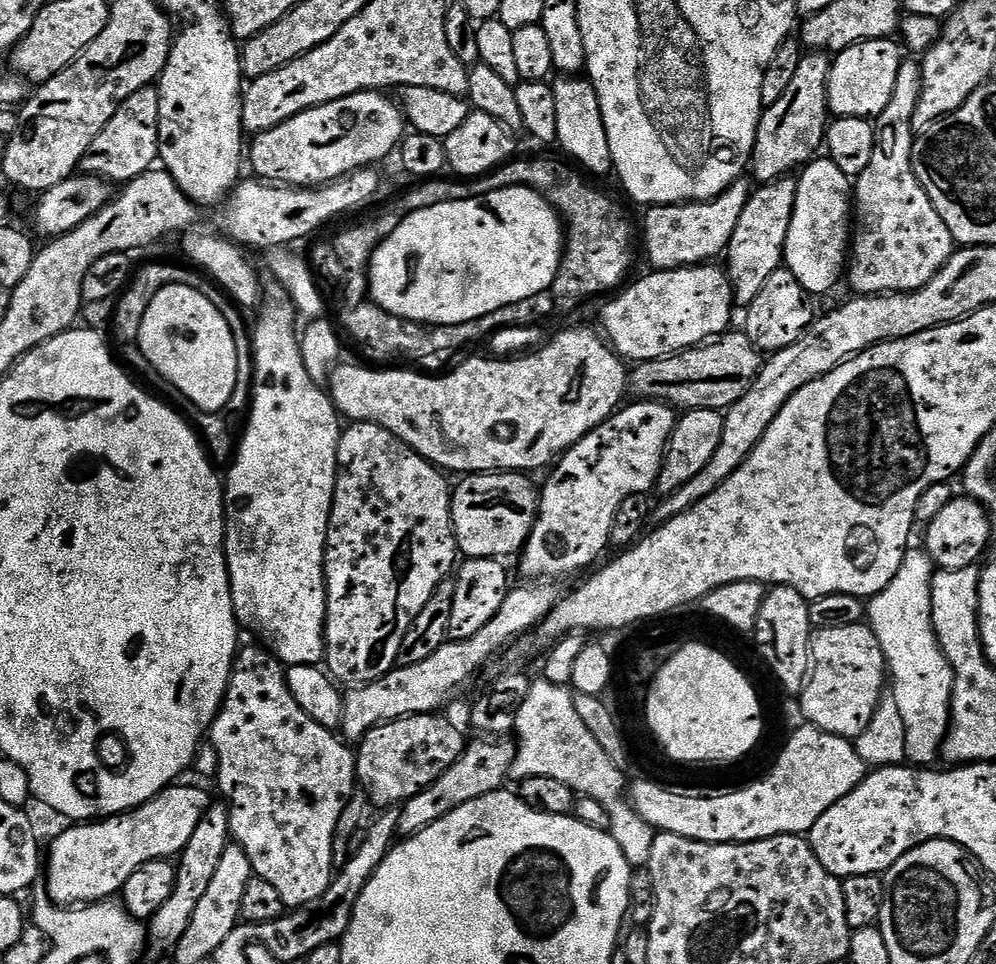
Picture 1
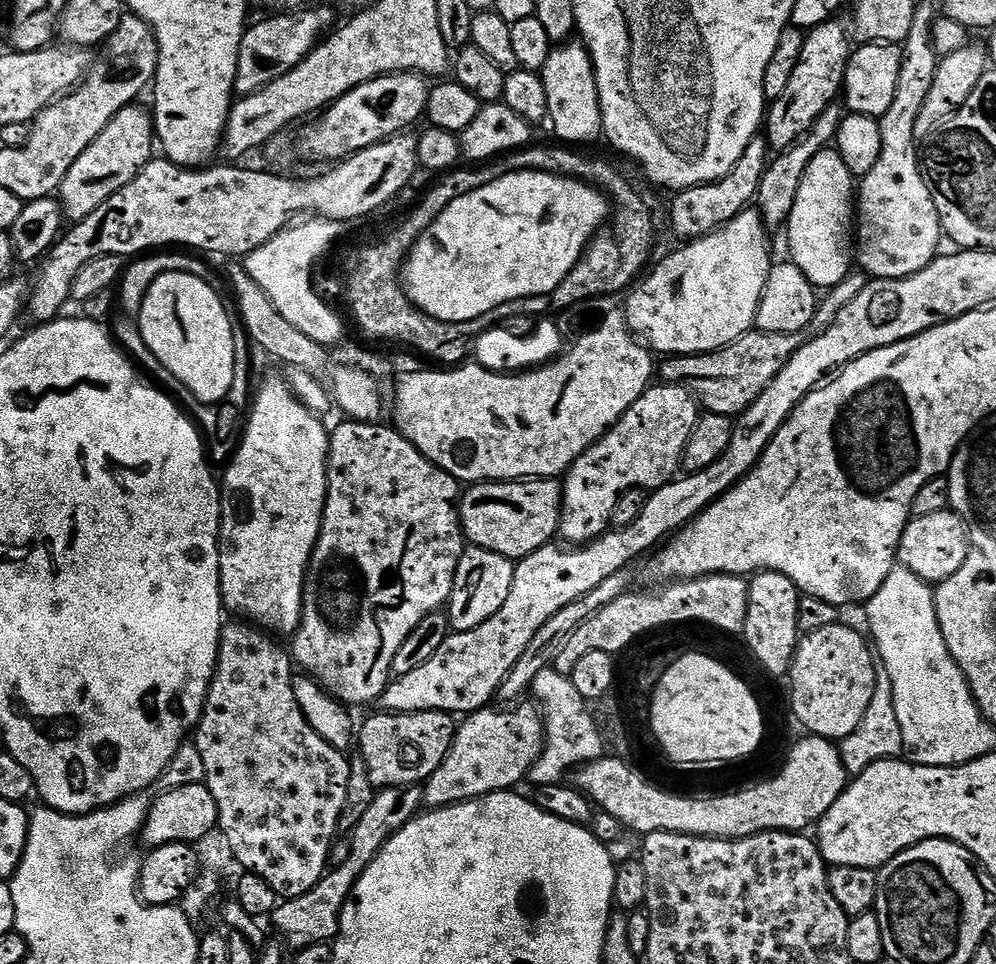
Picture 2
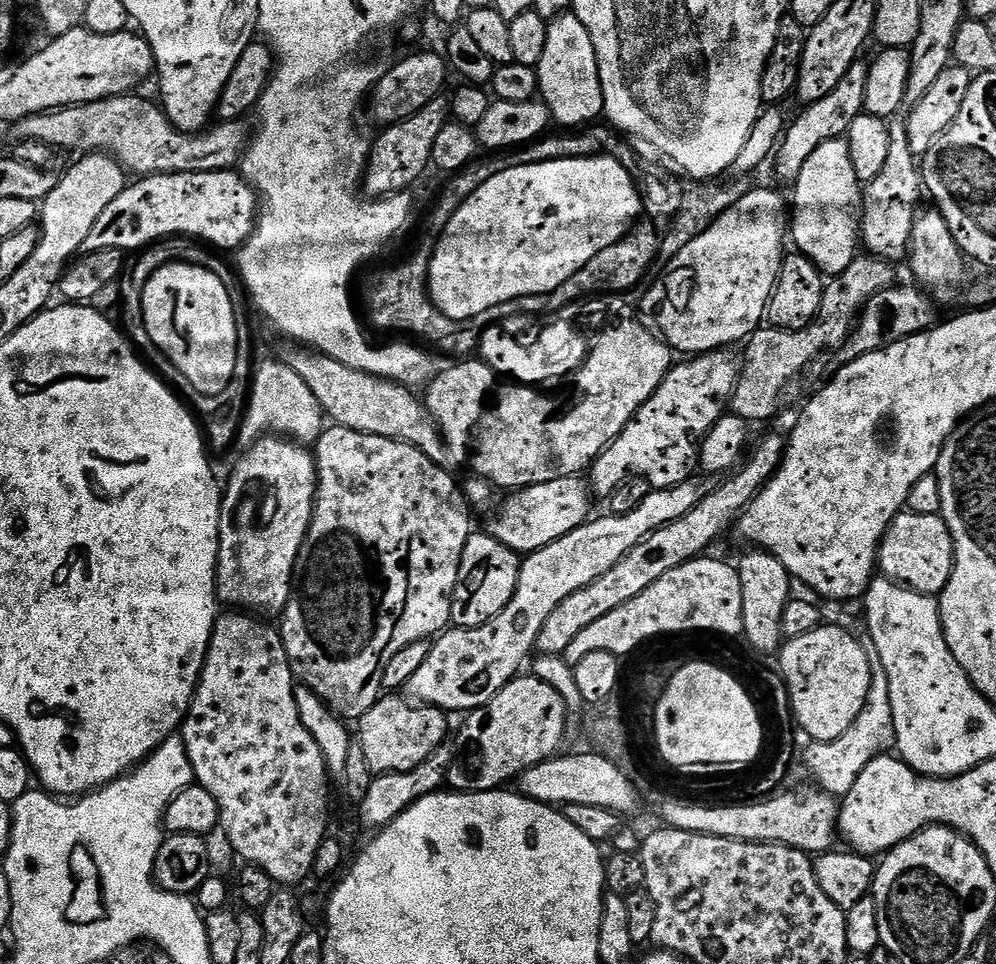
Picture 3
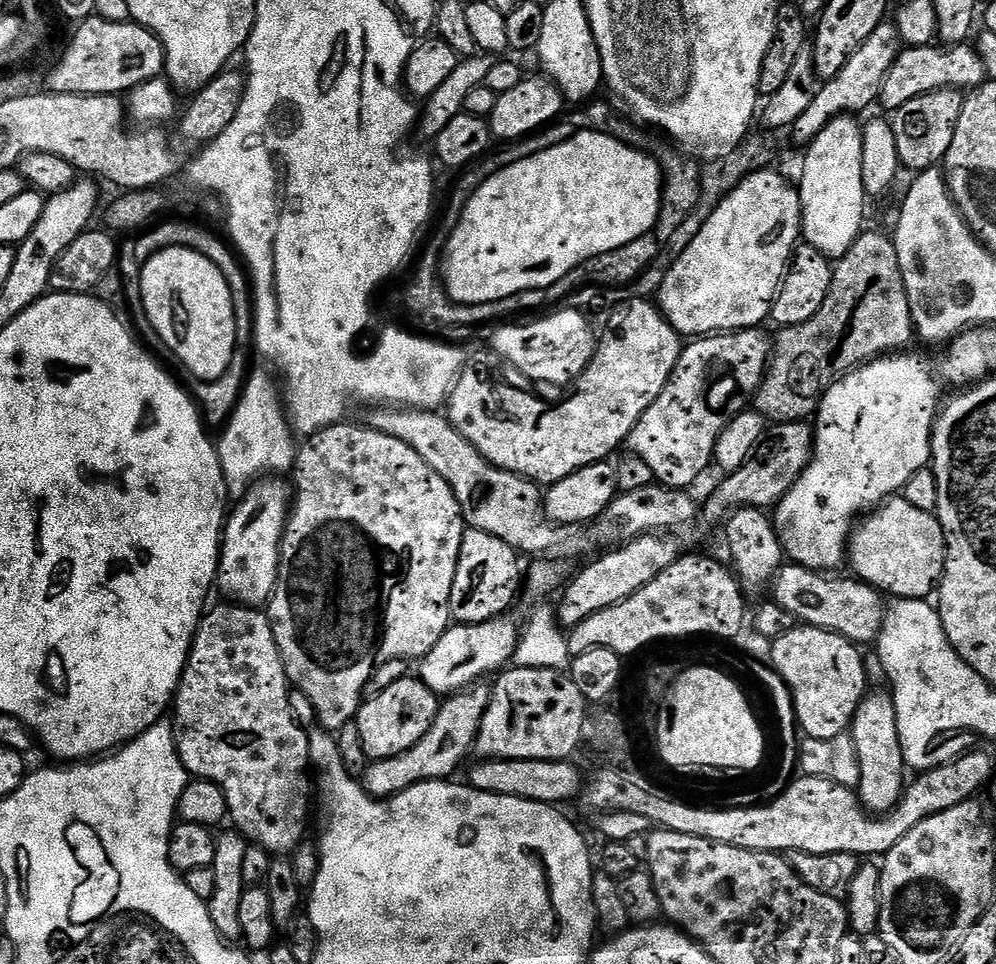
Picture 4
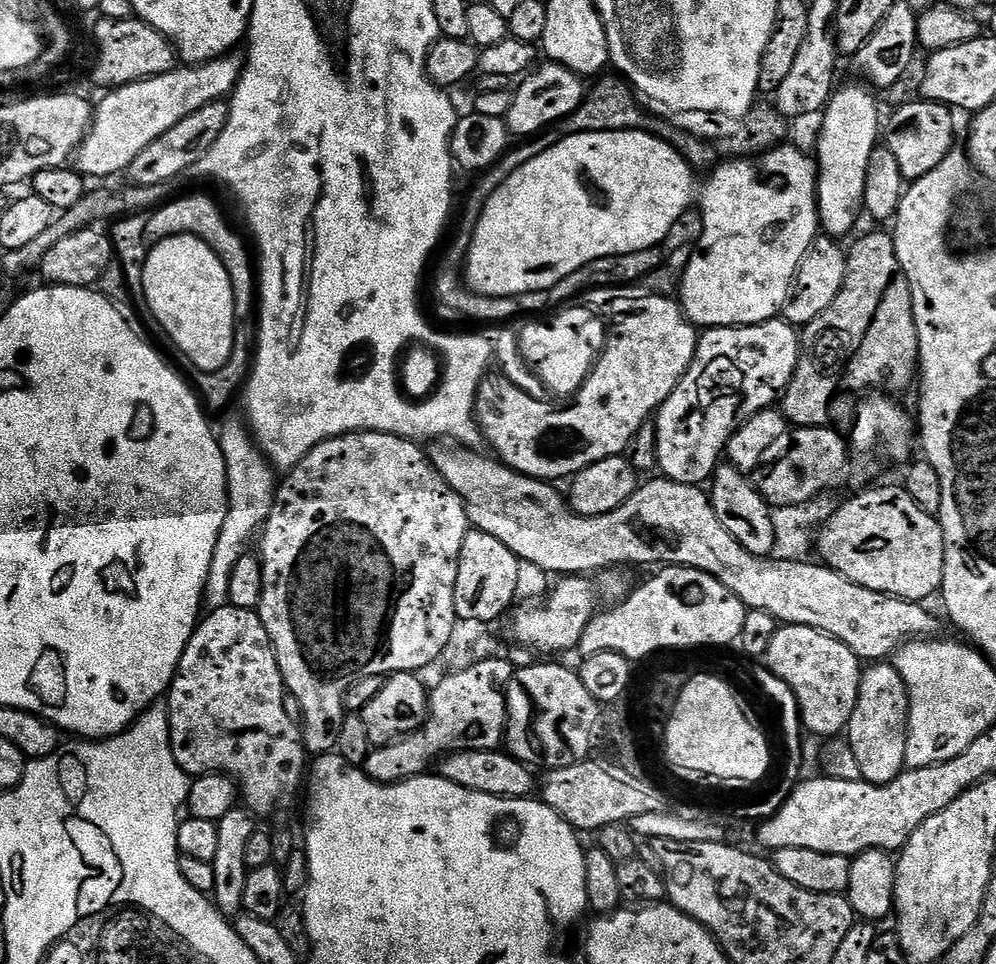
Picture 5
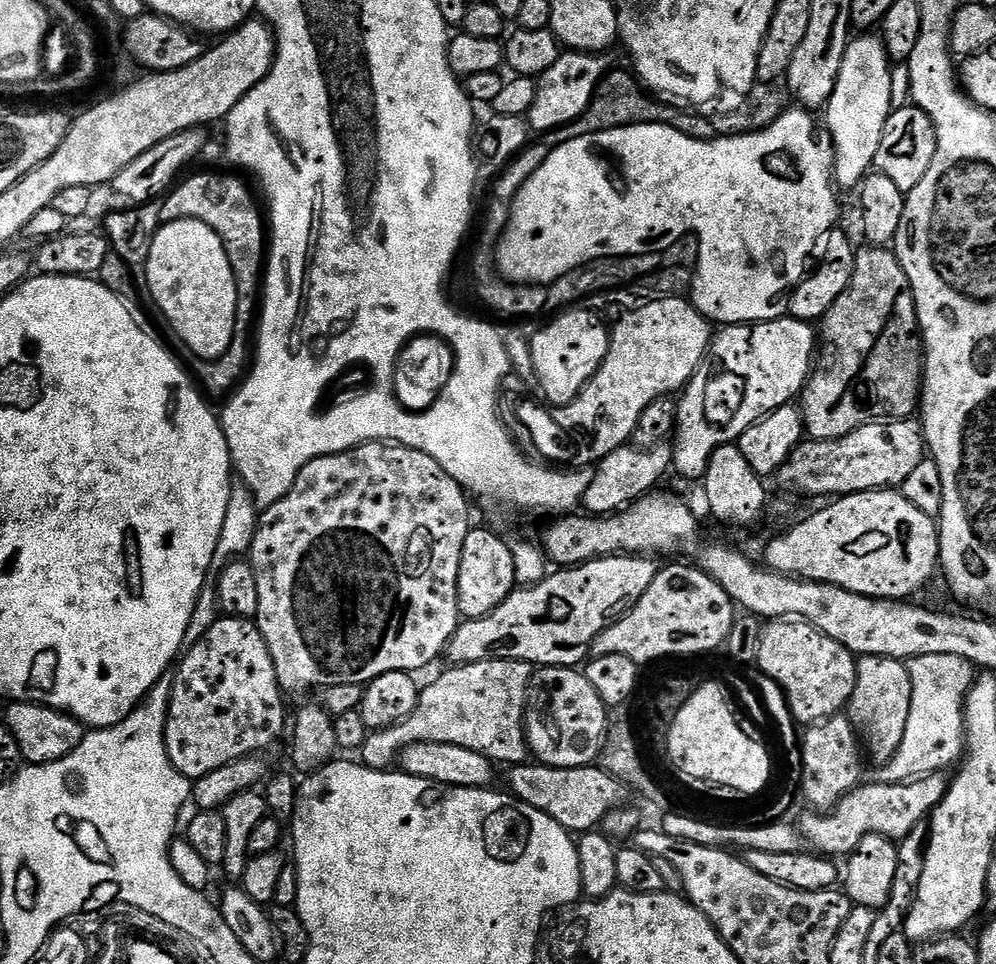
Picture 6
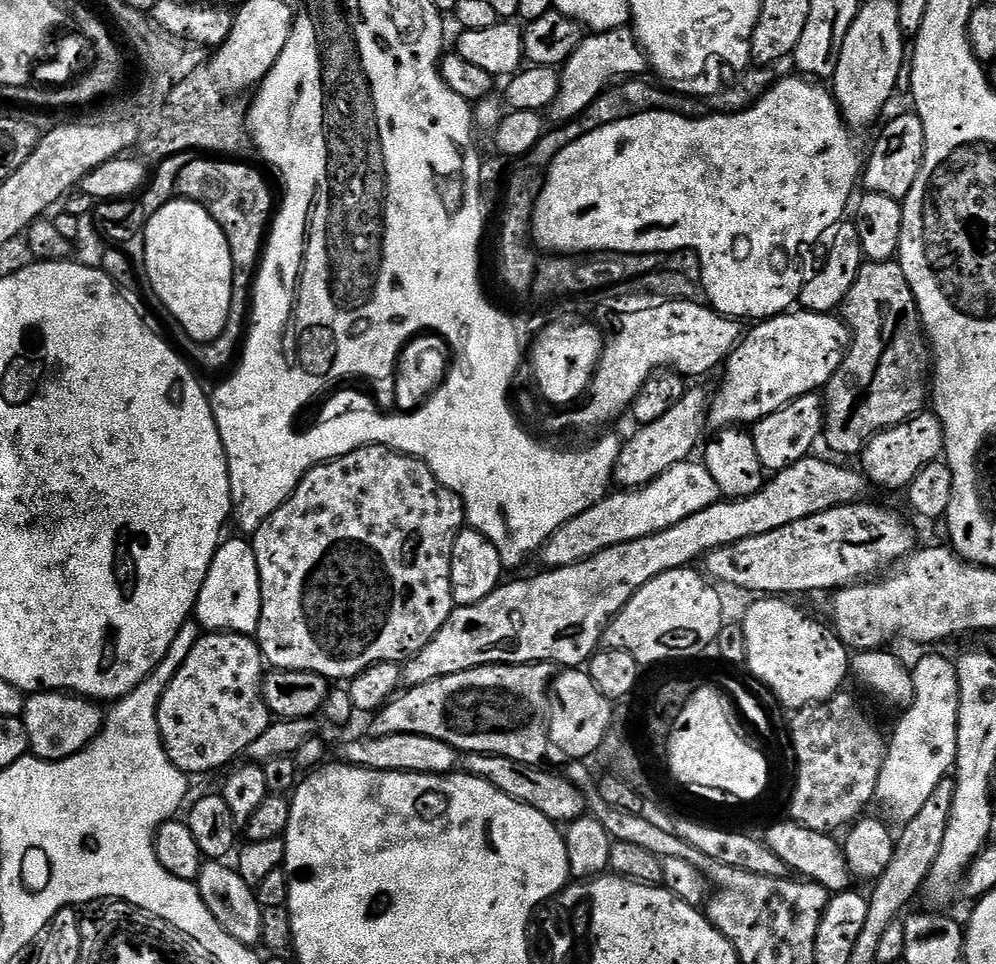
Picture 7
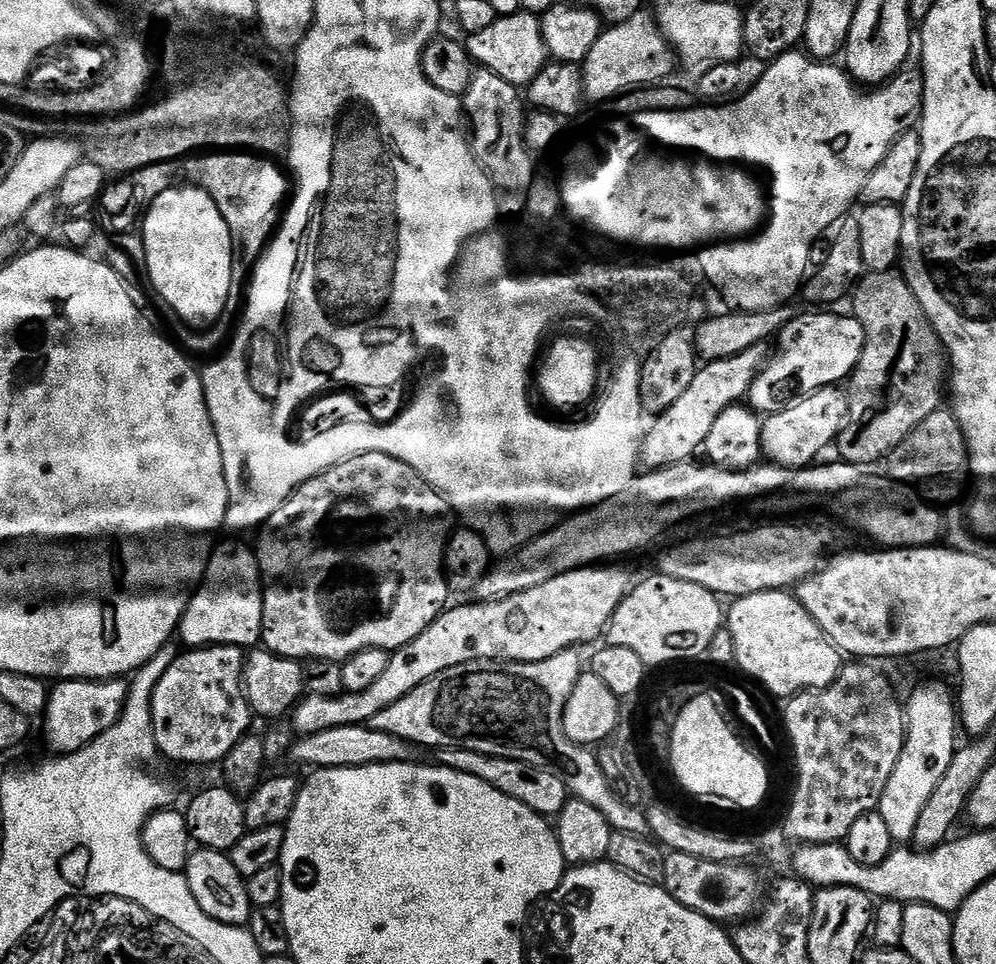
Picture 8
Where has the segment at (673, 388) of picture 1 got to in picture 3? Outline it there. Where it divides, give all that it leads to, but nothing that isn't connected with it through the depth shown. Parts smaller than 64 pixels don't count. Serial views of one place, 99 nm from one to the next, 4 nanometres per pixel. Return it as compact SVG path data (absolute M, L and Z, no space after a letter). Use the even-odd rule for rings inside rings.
M871 254L857 255L854 262L850 262L850 266L846 266L846 270L842 270L840 276L831 277L827 281L824 297L822 298L822 306L818 310L816 317L811 320L802 330L786 330L785 328L774 328L771 326L761 326L748 337L744 352L744 360L742 356L742 375L736 382L736 388L732 392L730 401L730 412L733 416L740 416L743 420L755 422L755 420L768 420L776 412L776 407L780 404L780 395L784 392L784 387L799 374L803 368L808 368L823 352L835 353L843 348L844 343L848 341L848 337L855 328L857 319L864 307L868 304L868 300L874 294L878 294L884 288L893 287L896 272L891 263L887 260L879 260L878 257Z

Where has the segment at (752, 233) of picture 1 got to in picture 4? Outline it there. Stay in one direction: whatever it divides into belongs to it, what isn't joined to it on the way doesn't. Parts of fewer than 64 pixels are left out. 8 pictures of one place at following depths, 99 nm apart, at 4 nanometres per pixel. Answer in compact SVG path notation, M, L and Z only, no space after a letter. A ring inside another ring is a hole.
M895 23L880 24L878 30L874 30L874 34L870 34L870 38L866 38L866 42L862 42L862 46L854 50L854 54L850 54L850 62L846 62L846 66L842 66L842 70L838 70L834 78L823 81L817 87L809 108L799 116L798 122L792 124L790 135L801 146L807 146L819 132L830 126L830 122L834 122L834 118L860 114L856 112L864 112L871 104L875 105L886 82L886 74L890 74L890 66L894 66L901 51L900 35Z

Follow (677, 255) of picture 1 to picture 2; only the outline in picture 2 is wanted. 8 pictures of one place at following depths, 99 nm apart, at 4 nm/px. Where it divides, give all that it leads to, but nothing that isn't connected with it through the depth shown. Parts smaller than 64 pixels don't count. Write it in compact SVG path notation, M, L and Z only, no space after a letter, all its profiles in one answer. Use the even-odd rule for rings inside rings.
M758 134L752 139L750 146L746 146L742 158L738 158L730 175L714 181L713 184L699 184L697 188L675 193L671 197L672 204L670 200L673 234L680 242L701 240L703 236L709 236L711 232L716 232L724 224L735 220L738 214L749 211L753 207L756 195L760 193L762 178L769 163L770 149L767 139Z

